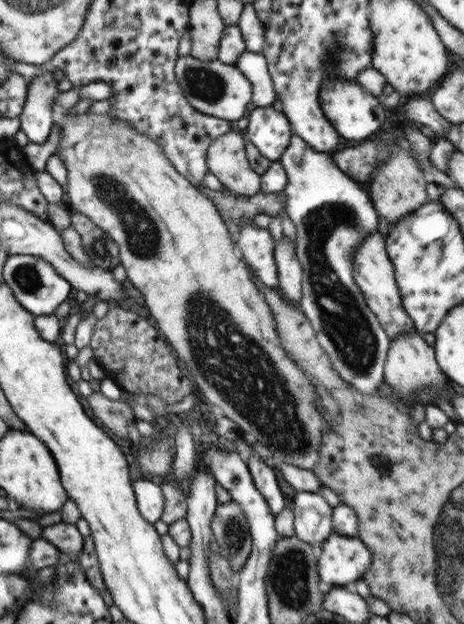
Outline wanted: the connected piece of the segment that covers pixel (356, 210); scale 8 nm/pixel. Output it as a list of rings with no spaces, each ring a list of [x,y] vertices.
[[[292,133],[289,147],[280,157],[288,183],[285,187],[285,209],[297,230],[296,256],[303,268],[302,298],[297,307],[311,322],[323,351],[329,356],[333,369],[347,384],[365,396],[373,396],[384,382],[384,365],[391,338],[381,327],[378,317],[369,309],[366,299],[353,277],[354,251],[370,233],[379,229],[379,215],[368,192],[357,180],[353,181],[333,161],[331,153],[316,152],[296,133]]]

